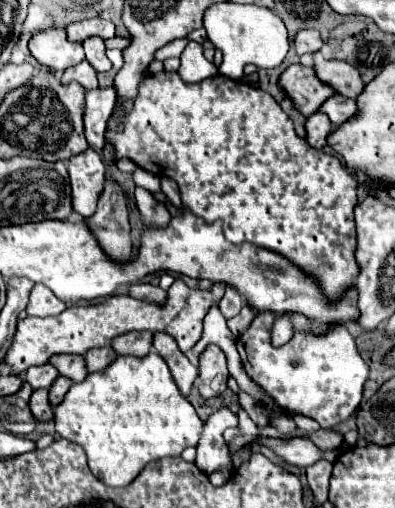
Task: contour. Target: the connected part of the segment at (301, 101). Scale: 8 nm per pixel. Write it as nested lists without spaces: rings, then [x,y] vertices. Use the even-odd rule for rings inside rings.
[[[290,65],[280,75],[280,87],[286,91],[294,107],[304,117],[310,117],[312,113],[316,113],[320,105],[334,93],[330,85],[322,83],[314,75],[312,67],[302,67],[302,65]]]

